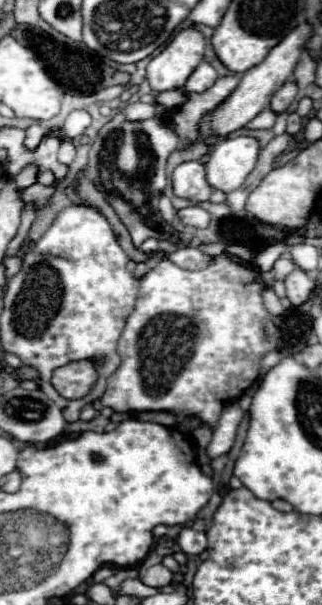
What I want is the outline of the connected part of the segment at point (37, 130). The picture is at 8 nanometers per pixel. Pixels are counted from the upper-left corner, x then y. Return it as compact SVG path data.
M31 124L29 128L27 128L27 138L25 138L25 146L27 148L35 148L37 144L39 144L39 140L43 138L47 134L47 128L43 128L41 124Z

